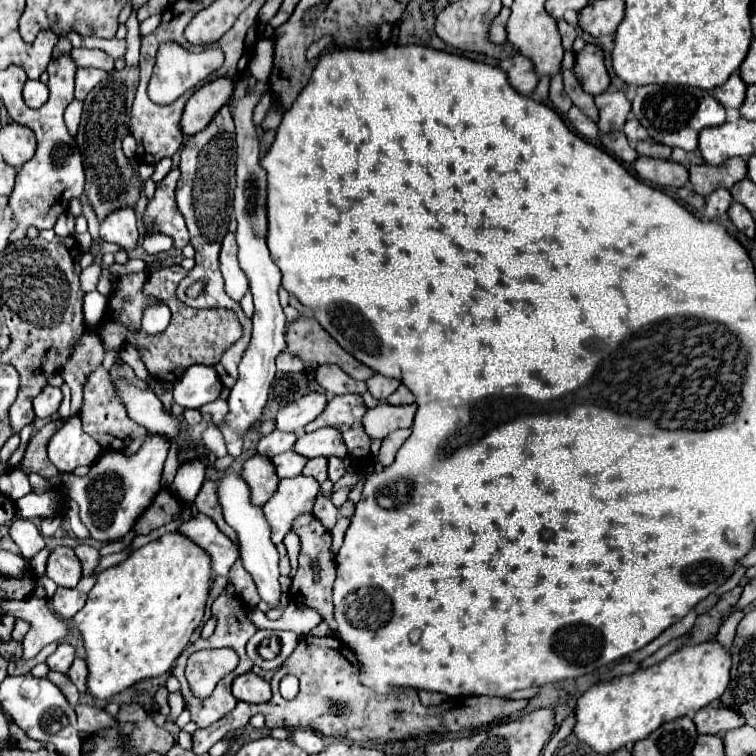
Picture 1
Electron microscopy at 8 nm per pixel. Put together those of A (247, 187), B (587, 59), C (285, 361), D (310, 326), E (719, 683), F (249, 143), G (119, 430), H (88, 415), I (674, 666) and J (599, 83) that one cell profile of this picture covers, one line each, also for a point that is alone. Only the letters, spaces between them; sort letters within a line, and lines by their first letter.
A F
B J
C
D
E I
G H

